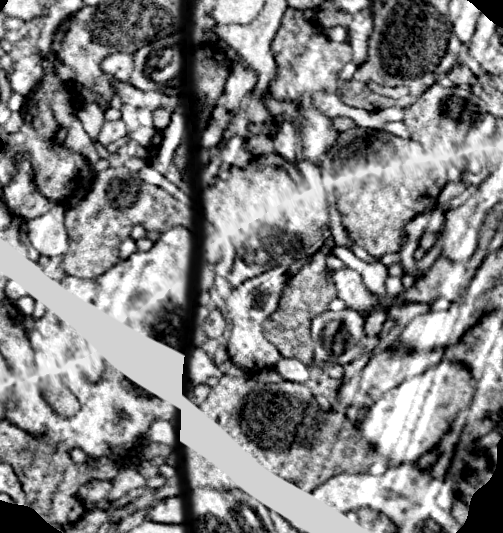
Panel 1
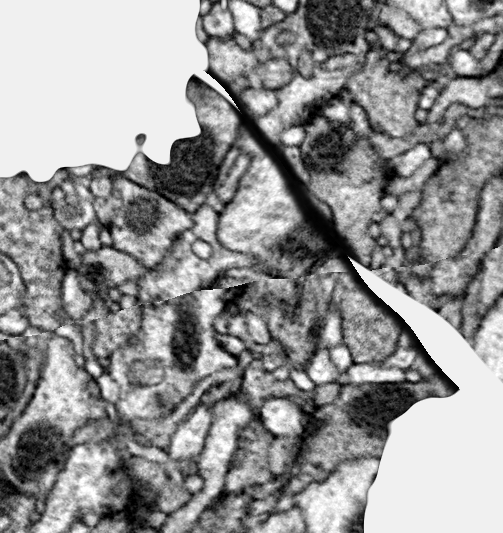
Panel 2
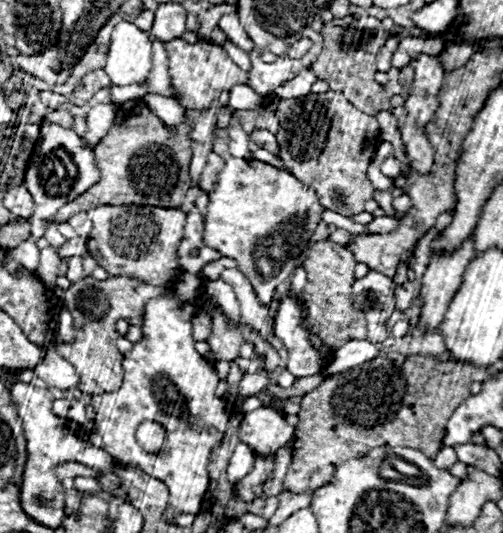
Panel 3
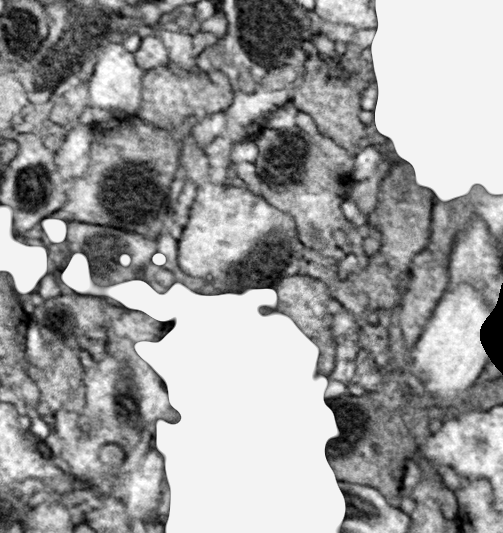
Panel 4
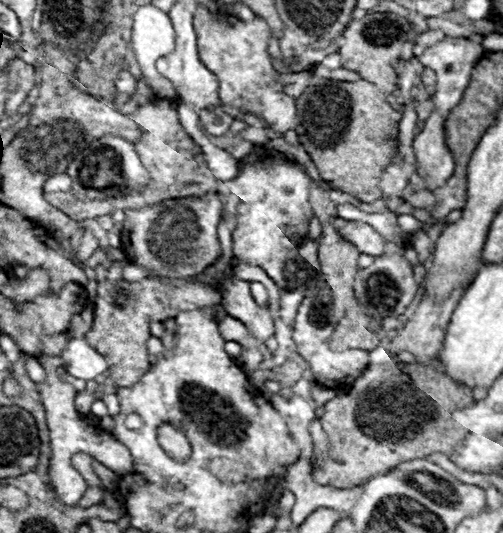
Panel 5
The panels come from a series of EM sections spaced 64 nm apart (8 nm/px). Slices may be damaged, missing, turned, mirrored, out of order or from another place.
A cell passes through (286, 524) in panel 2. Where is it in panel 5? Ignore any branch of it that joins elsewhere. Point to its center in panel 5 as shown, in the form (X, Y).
(322, 521)

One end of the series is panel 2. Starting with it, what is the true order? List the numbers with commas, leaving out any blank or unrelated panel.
2, 4, 3, 1, 5

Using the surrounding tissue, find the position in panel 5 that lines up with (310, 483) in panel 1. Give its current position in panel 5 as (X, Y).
(456, 448)

